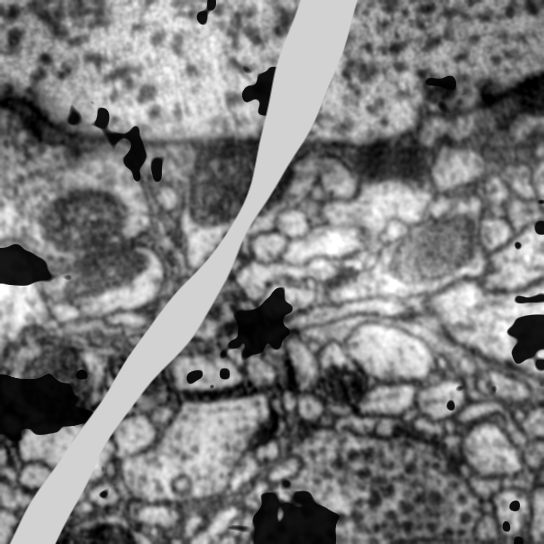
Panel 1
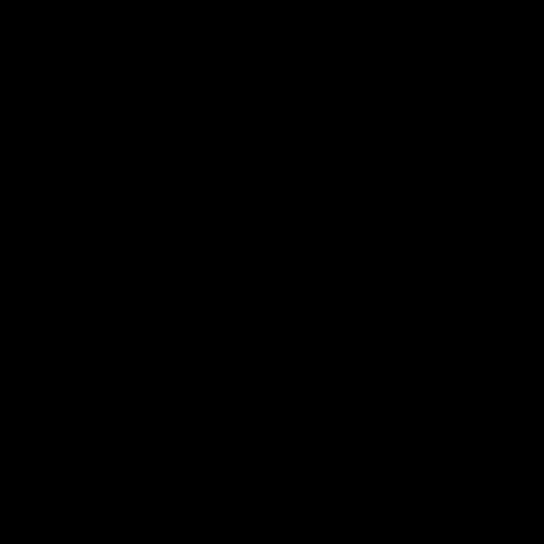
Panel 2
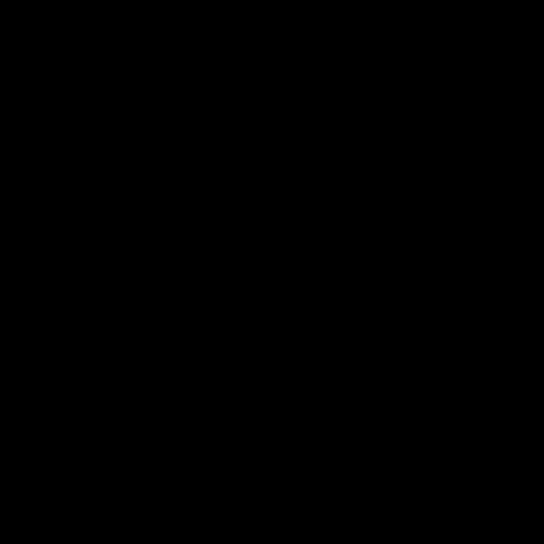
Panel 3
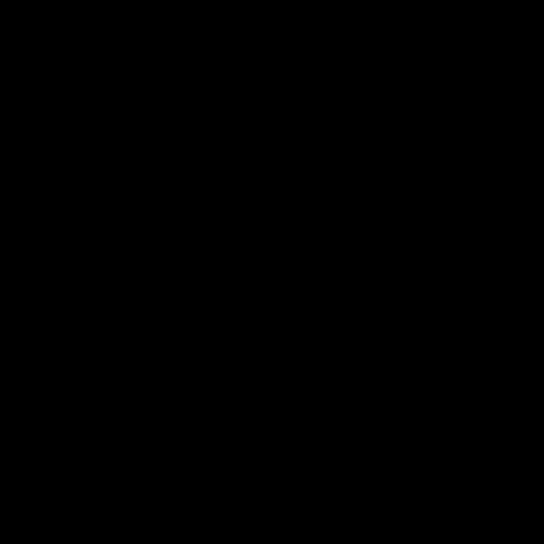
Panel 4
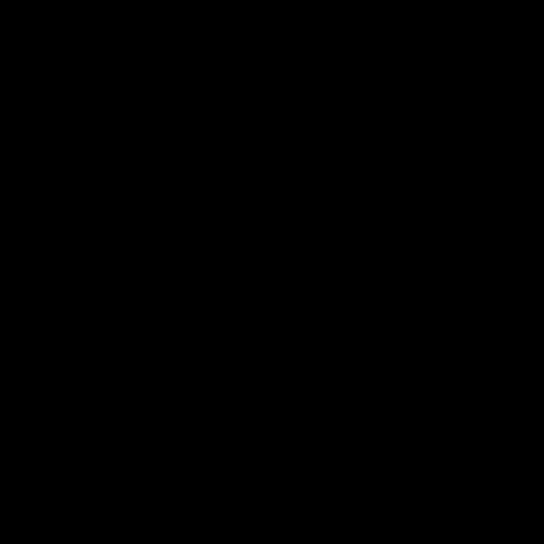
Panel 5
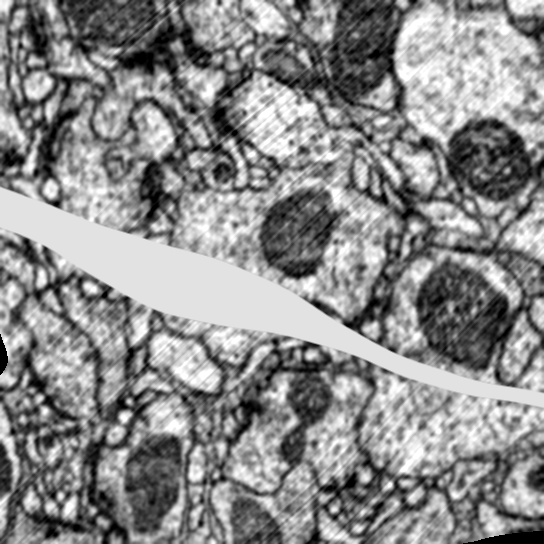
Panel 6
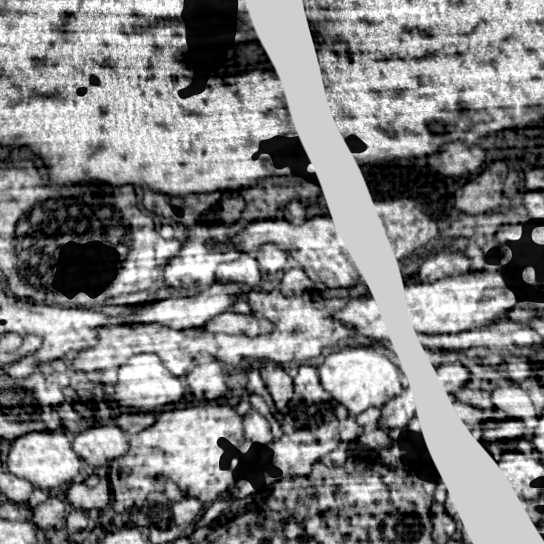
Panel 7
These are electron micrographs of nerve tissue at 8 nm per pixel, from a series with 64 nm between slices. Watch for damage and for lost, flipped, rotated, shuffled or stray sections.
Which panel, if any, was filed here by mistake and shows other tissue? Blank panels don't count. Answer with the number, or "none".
6

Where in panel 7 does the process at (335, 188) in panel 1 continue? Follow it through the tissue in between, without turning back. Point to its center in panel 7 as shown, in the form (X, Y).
(295, 214)

